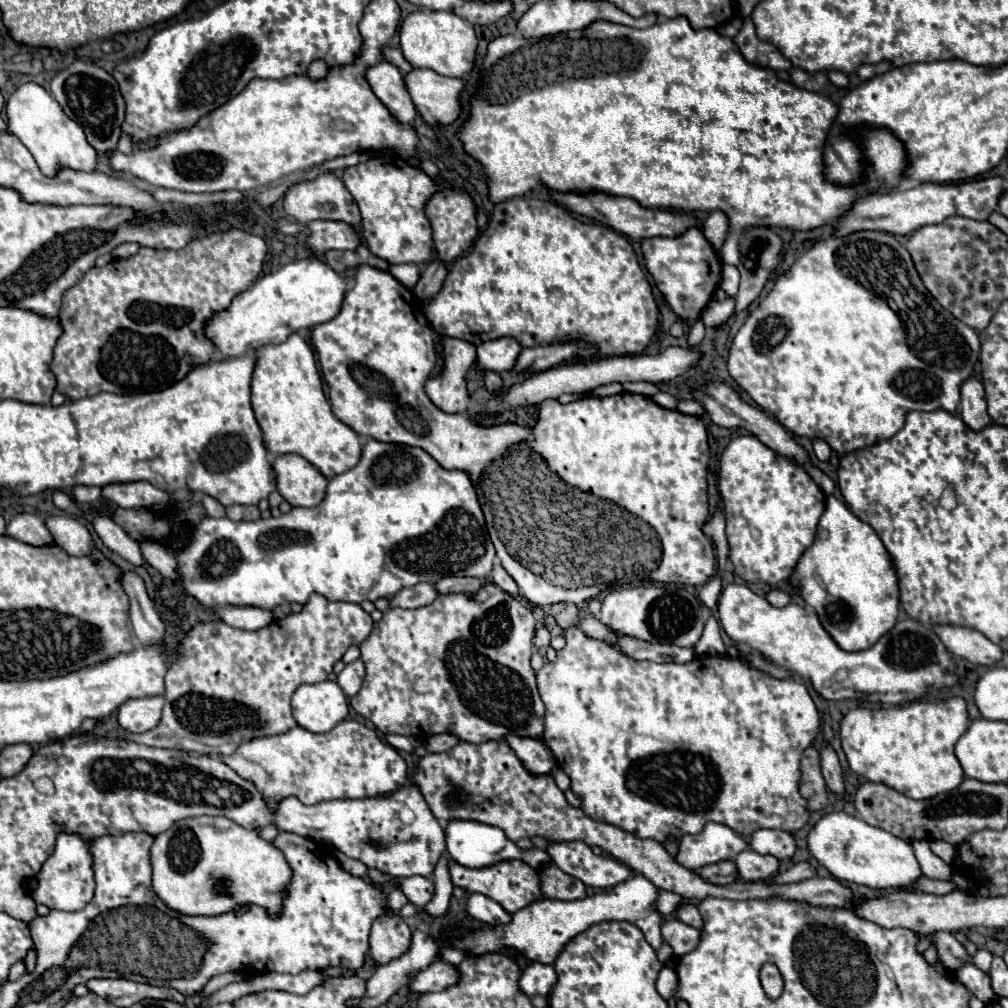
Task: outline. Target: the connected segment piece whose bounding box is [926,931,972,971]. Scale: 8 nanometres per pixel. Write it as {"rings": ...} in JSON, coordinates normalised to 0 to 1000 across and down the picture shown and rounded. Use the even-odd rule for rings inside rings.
{"rings":[[[940,924],[921,926],[919,932],[929,938],[933,955],[937,955],[937,959],[940,959],[942,963],[948,963],[948,961],[952,961],[954,957],[958,957],[958,955],[964,953],[964,951],[960,949],[956,938],[950,936],[948,930],[946,930],[944,926],[940,926]]]}

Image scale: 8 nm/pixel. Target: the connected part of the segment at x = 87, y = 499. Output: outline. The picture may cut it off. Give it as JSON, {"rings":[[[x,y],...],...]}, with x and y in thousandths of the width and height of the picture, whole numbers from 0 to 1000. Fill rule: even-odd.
{"rings":[[[73,483],[71,491],[77,499],[93,499],[101,493],[101,485],[99,483]]]}

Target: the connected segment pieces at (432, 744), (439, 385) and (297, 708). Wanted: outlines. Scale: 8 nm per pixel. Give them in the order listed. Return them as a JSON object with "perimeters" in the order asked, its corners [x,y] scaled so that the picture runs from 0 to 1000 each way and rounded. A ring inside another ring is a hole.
{"perimeters":[[[[438,727],[438,729],[429,729],[429,731],[425,731],[425,733],[421,735],[421,741],[423,741],[425,747],[440,747],[440,745],[448,743],[452,737],[454,737],[454,733],[452,733],[450,729]]],[[[440,334],[438,342],[440,342],[440,368],[438,368],[437,374],[431,374],[431,376],[423,378],[423,392],[427,394],[427,398],[435,406],[438,406],[442,410],[462,410],[464,388],[462,388],[460,372],[462,372],[462,368],[466,366],[466,362],[472,356],[472,344],[468,340],[464,340],[464,338],[450,336],[450,334]]],[[[331,676],[298,680],[290,689],[290,707],[298,721],[310,727],[323,727],[343,713],[345,695]]]]}

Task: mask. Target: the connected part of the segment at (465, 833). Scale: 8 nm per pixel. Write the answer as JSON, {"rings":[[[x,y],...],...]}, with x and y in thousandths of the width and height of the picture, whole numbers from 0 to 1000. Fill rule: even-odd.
{"rings":[[[446,814],[444,820],[442,820],[442,840],[444,840],[446,850],[452,856],[456,856],[460,860],[468,860],[468,862],[484,860],[484,858],[496,856],[500,852],[516,852],[516,854],[524,856],[530,862],[546,856],[546,850],[544,850],[542,844],[538,844],[534,840],[516,842],[494,820],[488,820],[488,818],[482,818],[482,816],[472,816],[472,814]]]}

